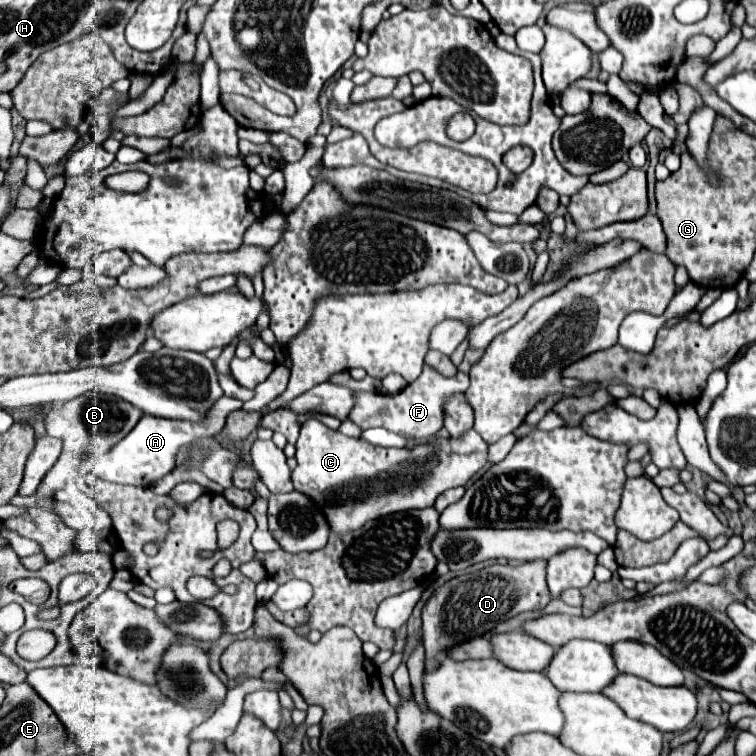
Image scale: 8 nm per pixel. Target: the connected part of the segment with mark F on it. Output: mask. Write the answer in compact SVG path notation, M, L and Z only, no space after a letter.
M424 364L420 378L414 380L412 384L408 384L402 392L398 392L394 396L388 396L382 392L362 392L362 390L352 392L354 406L348 414L348 420L354 422L362 430L382 426L382 428L396 432L410 440L432 438L444 426L442 404L444 404L446 396L450 396L454 392L464 392L468 388L468 384L470 384L470 380L468 380L468 374L464 374L464 372L456 372L456 376L448 378L448 376L442 376L438 370L434 370L432 366Z

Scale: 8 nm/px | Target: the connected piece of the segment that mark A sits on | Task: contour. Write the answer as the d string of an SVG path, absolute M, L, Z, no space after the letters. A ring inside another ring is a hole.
M220 398L216 404L208 410L204 420L200 422L190 422L190 420L170 420L170 418L160 418L160 416L142 416L140 422L134 426L134 430L120 442L112 452L104 456L84 456L80 458L78 468L82 472L94 472L98 478L114 482L114 484L132 484L132 486L150 486L158 478L166 476L168 472L174 470L176 466L176 454L184 444L192 444L198 438L212 438L216 436L226 422L226 416L242 406L240 400L236 398Z

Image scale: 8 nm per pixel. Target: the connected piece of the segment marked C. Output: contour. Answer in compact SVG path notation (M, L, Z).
M308 418L296 442L298 466L292 470L292 482L294 490L306 494L320 508L332 534L348 534L370 520L432 506L444 490L464 486L474 472L488 464L486 450L488 444L474 430L460 438L434 438L412 448L378 448Z

